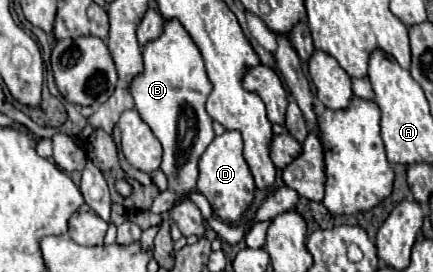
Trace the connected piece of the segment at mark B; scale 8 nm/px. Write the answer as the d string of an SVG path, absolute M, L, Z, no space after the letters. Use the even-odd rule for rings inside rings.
M176 17L164 19L162 35L148 41L142 47L142 55L144 71L132 79L130 93L140 117L148 123L164 147L160 169L168 175L168 189L176 193L176 201L182 201L186 191L196 189L198 159L214 141L212 119L206 113L206 99L212 91L212 83L206 75L200 49Z

